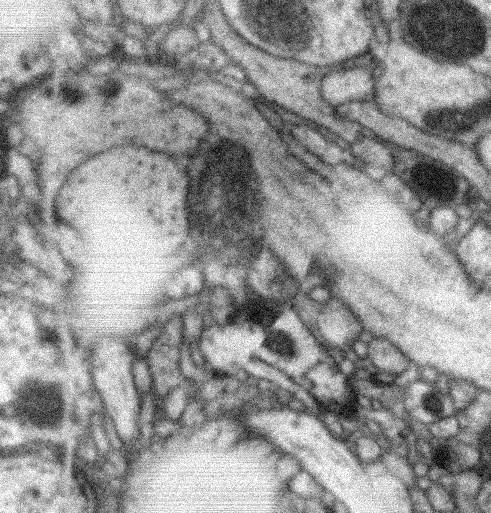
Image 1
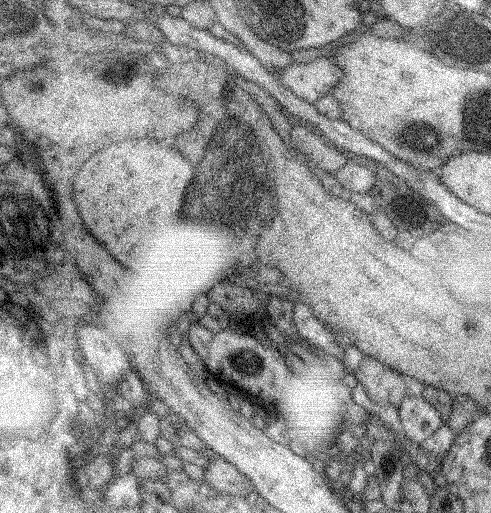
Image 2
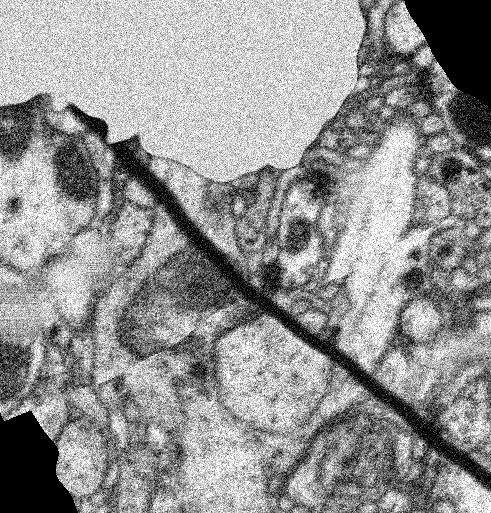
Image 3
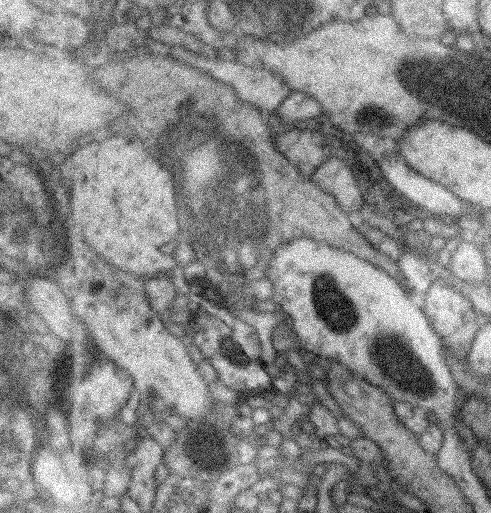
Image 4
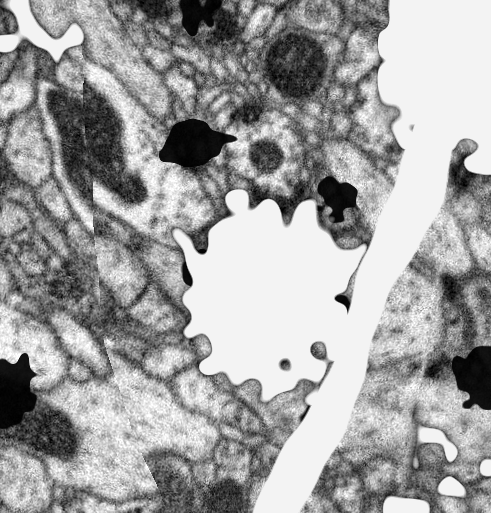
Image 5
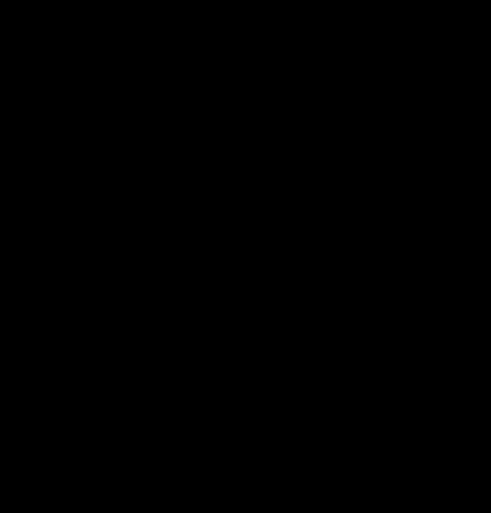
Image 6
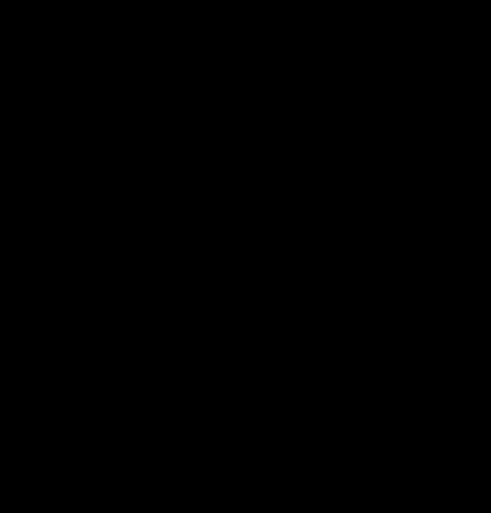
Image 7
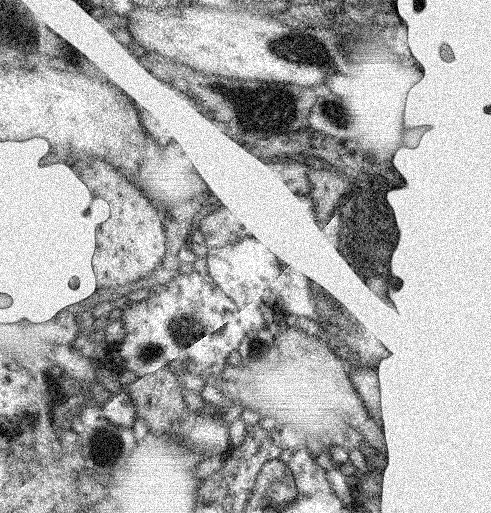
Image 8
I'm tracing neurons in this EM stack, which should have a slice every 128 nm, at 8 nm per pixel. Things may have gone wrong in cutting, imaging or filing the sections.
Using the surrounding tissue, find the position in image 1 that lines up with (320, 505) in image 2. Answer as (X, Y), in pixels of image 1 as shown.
(322, 451)

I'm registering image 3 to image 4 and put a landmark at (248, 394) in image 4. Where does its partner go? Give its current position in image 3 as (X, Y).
(334, 213)

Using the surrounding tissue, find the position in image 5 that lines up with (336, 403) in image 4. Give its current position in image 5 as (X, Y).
(149, 76)

